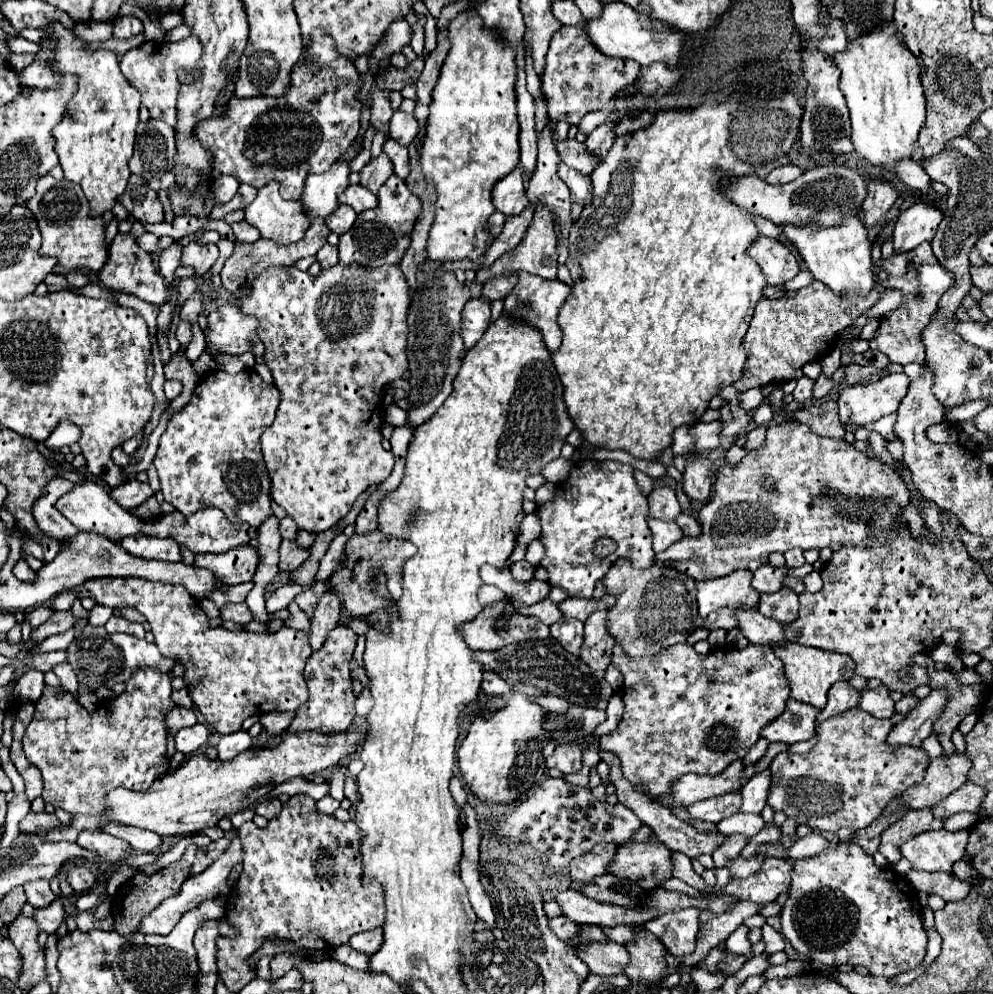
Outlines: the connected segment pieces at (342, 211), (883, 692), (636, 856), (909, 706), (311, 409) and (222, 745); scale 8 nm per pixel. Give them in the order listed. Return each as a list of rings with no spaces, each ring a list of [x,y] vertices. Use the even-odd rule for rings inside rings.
[[[340,205],[332,215],[328,215],[326,225],[332,233],[342,235],[354,225],[354,221],[356,221],[356,211],[352,211],[352,207],[348,205]]]
[[[884,685],[862,691],[858,707],[868,711],[870,715],[876,715],[878,719],[890,719],[894,715],[894,699],[890,697],[890,689]]]
[[[658,839],[644,843],[628,841],[618,845],[616,859],[612,859],[608,873],[632,879],[640,887],[654,889],[673,876],[671,855],[672,851]]]
[[[906,695],[906,697],[896,703],[896,713],[902,713],[902,715],[908,715],[914,707],[916,707],[916,703],[918,703],[919,699],[916,697],[912,697],[912,695]]]
[[[336,263],[334,267],[322,269],[322,273],[318,277],[312,277],[308,271],[298,271],[296,267],[268,267],[268,271],[260,273],[252,281],[248,295],[242,297],[240,311],[256,317],[260,321],[260,335],[258,337],[266,347],[264,361],[266,361],[268,369],[272,371],[274,385],[278,387],[278,391],[282,395],[274,425],[270,429],[266,429],[260,437],[262,455],[264,455],[264,461],[266,461],[266,467],[268,467],[268,473],[272,479],[272,499],[274,499],[274,503],[278,503],[280,507],[286,509],[286,513],[298,523],[300,529],[314,531],[314,533],[332,529],[340,519],[346,517],[346,513],[352,509],[358,495],[362,495],[372,485],[380,485],[392,473],[394,455],[382,447],[382,443],[380,443],[382,441],[382,433],[380,433],[382,421],[374,421],[374,419],[376,419],[376,415],[380,417],[384,385],[392,383],[394,379],[400,379],[408,371],[408,361],[406,361],[406,333],[408,333],[406,315],[408,315],[408,307],[410,307],[408,283],[406,283],[406,277],[398,265],[378,267],[378,269],[368,271],[368,267],[356,267],[356,265],[344,267],[342,263]]]
[[[240,729],[236,733],[224,735],[218,743],[218,757],[222,761],[230,761],[232,757],[236,757],[238,753],[242,753],[244,749],[248,749],[252,745],[252,737],[248,735],[248,731]]]

